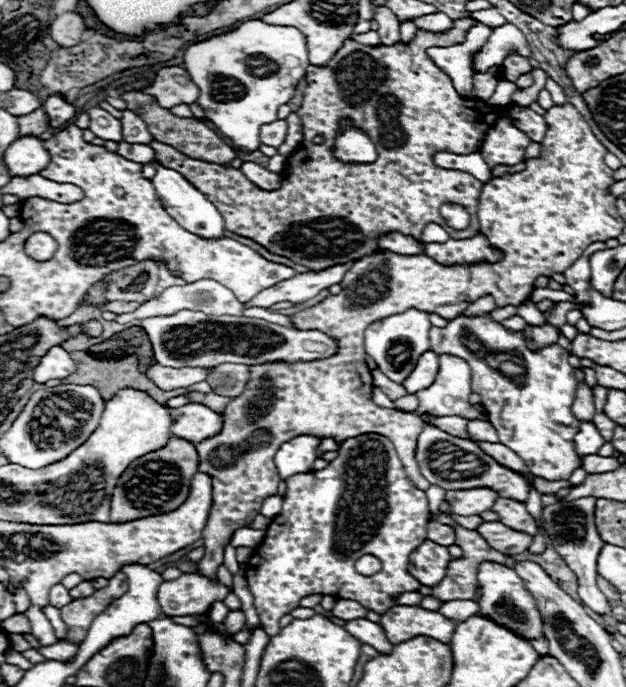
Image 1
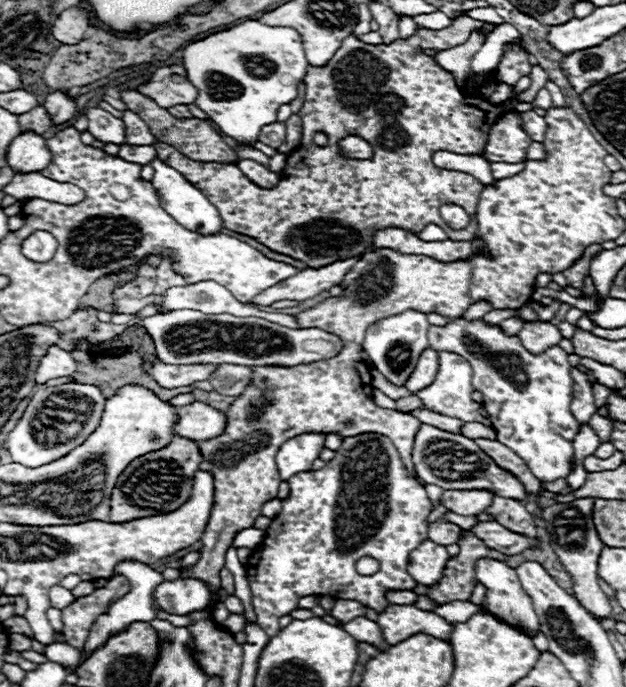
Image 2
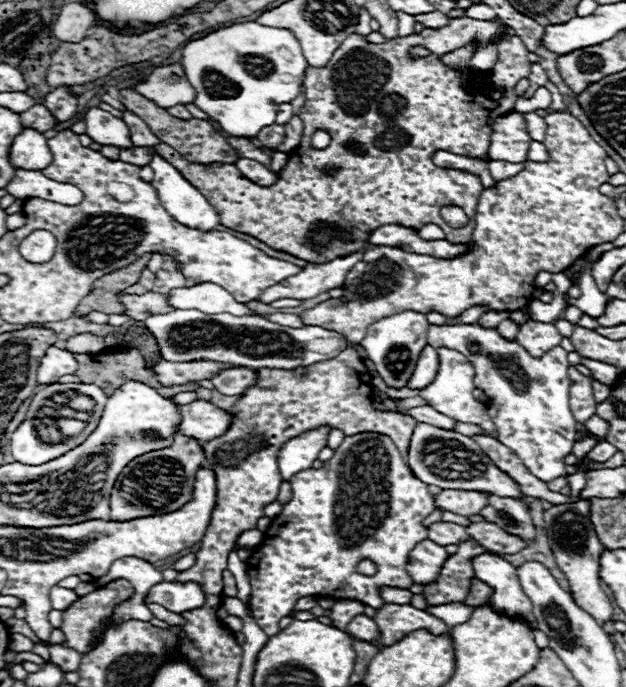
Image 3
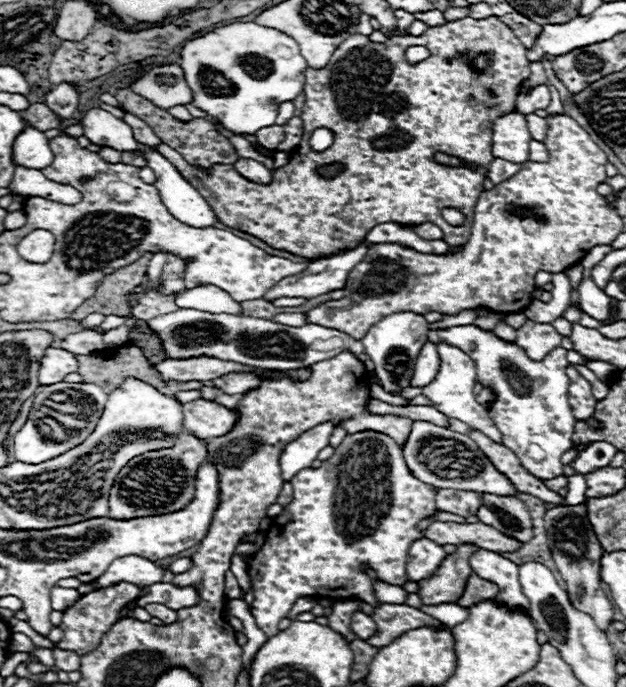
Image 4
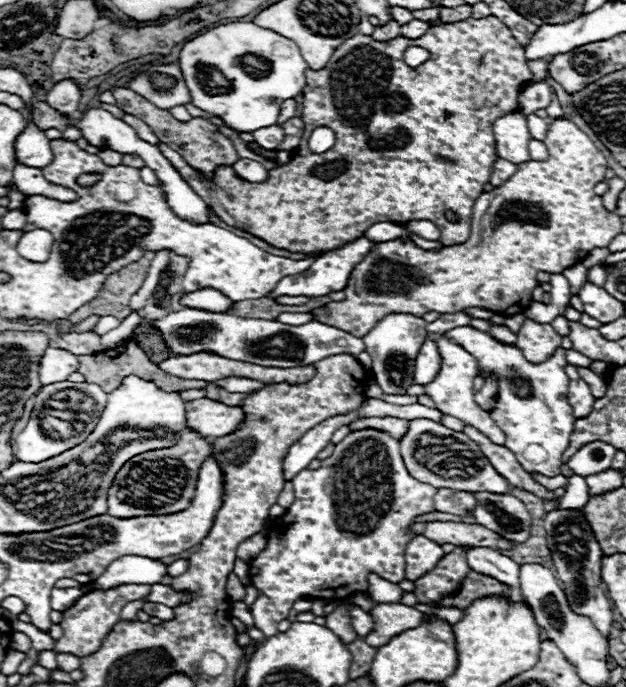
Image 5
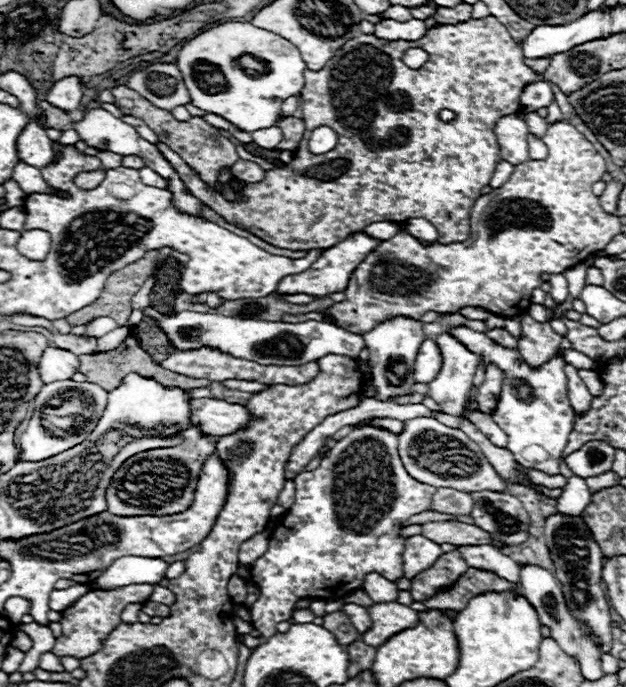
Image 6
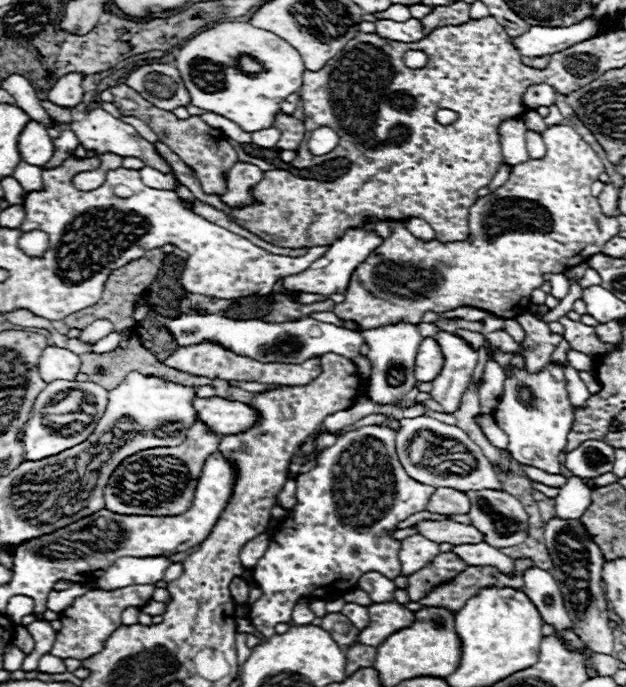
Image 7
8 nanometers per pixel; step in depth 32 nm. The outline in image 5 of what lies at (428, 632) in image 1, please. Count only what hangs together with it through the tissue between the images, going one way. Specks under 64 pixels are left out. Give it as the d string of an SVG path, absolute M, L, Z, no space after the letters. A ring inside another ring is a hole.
M376 604L370 610L370 616L374 620L374 630L364 638L366 644L380 648L396 634L416 628L422 624L422 612L410 608L410 606L388 606L388 604Z

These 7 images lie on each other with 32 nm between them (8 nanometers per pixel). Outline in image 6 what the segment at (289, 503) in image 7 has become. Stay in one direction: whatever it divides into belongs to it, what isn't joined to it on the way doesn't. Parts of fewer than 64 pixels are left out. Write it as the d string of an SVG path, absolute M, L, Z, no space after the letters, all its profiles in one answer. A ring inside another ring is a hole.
M286 480L286 486L280 492L277 504L286 510L294 504L294 480Z

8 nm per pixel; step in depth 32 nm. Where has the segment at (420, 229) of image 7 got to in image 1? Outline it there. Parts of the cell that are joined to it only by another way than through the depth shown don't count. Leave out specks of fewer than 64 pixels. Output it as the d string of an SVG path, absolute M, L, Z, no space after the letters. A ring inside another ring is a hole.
M428 224L428 226L422 230L420 238L422 238L424 242L446 242L446 240L450 240L450 236L446 234L446 230L444 230L442 226L438 226L438 224Z

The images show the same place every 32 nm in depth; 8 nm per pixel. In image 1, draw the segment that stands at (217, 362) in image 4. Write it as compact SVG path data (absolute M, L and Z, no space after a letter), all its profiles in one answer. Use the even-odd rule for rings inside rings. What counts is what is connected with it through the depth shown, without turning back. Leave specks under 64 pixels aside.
M154 364L146 374L158 388L172 390L172 388L186 388L196 382L206 380L210 368L166 368Z

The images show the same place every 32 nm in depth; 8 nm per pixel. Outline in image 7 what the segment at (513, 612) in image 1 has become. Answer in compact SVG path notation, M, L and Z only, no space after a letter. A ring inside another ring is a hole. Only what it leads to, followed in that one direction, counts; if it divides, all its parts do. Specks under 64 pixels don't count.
M480 542L480 544L458 544L458 546L452 548L452 552L458 554L468 566L488 564L488 566L500 568L506 574L510 574L512 568L514 568L514 560L512 558L508 558L498 548L492 548L486 542Z

